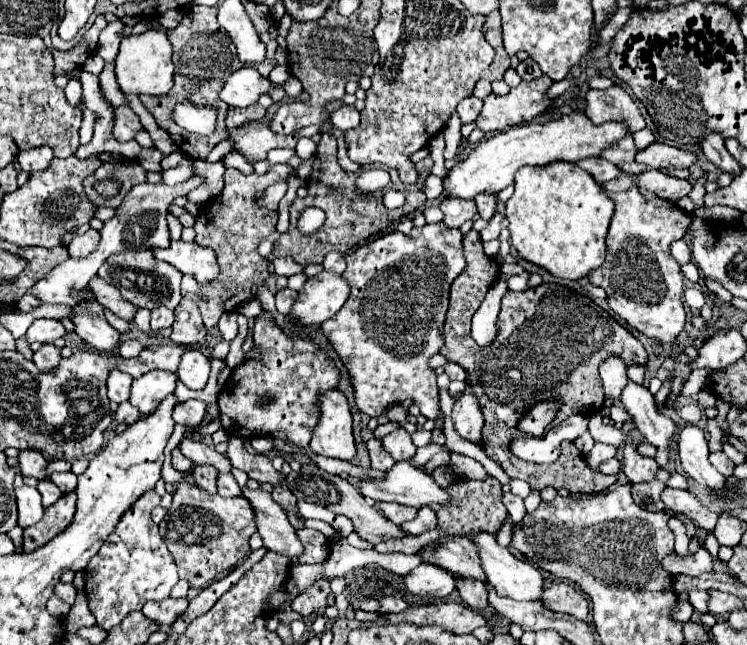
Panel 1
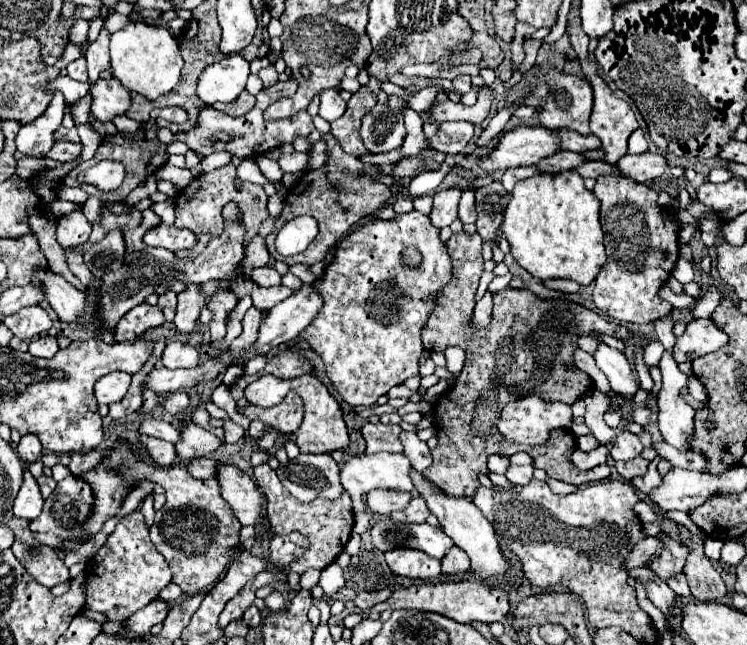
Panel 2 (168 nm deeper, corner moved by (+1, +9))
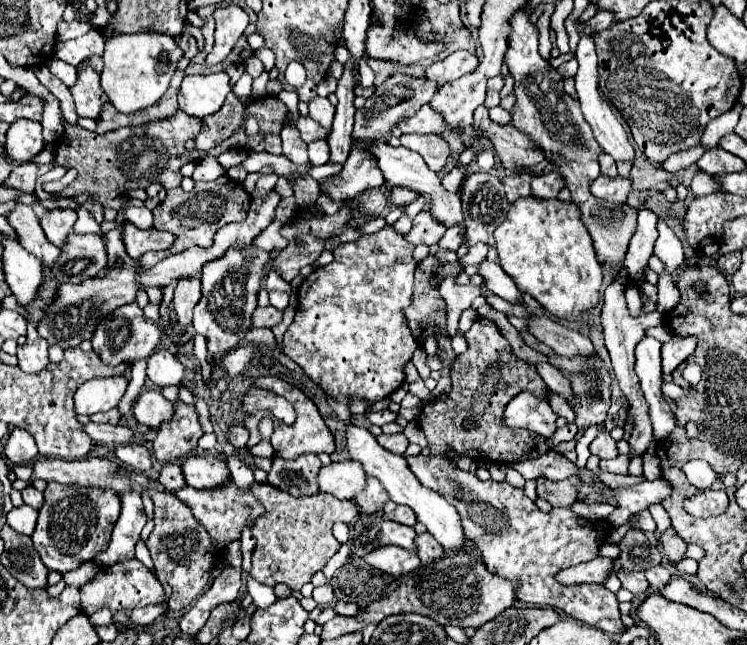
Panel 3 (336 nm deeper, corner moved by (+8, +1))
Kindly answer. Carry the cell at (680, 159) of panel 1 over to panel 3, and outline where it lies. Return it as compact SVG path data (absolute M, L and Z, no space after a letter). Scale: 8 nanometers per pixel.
M598 176L592 186L590 186L590 192L594 192L594 196L602 198L602 200L608 200L608 202L626 202L628 194L632 190L632 180L630 178L624 178L624 176Z

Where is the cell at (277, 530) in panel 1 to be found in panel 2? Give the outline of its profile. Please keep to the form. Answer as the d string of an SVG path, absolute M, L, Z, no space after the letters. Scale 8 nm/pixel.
M217 462L215 480L219 482L221 496L229 502L237 520L243 526L253 526L259 530L263 524L263 518L265 518L263 496L259 494L251 476L233 464Z

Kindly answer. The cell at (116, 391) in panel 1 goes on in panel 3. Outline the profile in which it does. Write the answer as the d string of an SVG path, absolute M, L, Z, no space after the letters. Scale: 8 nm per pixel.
M110 376L110 378L94 378L84 382L76 394L74 404L78 414L96 414L106 412L118 406L120 398L124 396L128 380L124 376Z

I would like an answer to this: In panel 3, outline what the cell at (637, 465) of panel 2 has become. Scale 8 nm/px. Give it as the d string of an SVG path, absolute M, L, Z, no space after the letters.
M620 454L614 460L600 460L600 470L612 472L612 474L628 474L628 464L630 464L630 458Z

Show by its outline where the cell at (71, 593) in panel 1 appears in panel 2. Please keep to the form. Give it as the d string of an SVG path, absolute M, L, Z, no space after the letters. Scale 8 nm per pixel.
M11 518L7 526L15 532L15 542L11 546L13 554L39 584L51 588L69 580L69 570L59 558L59 554L53 548L35 540L27 520Z

